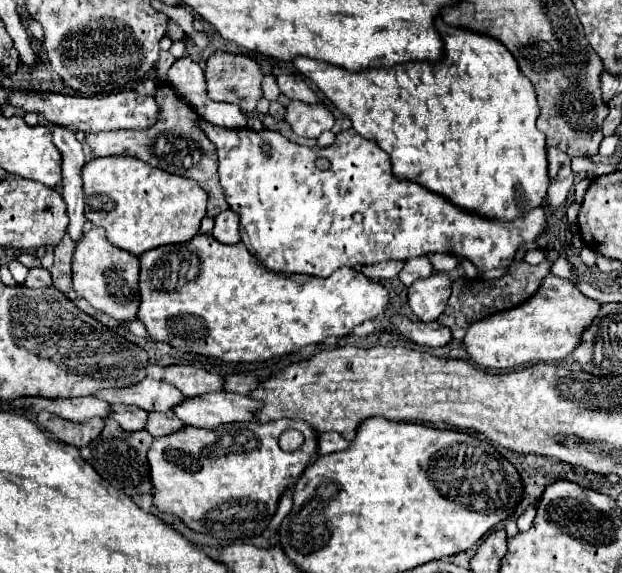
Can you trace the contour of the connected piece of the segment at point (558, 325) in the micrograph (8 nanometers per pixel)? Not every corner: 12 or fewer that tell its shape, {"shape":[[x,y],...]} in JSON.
{"shape":[[550,275],[512,311],[468,327],[472,361],[566,359],[602,303]]}

